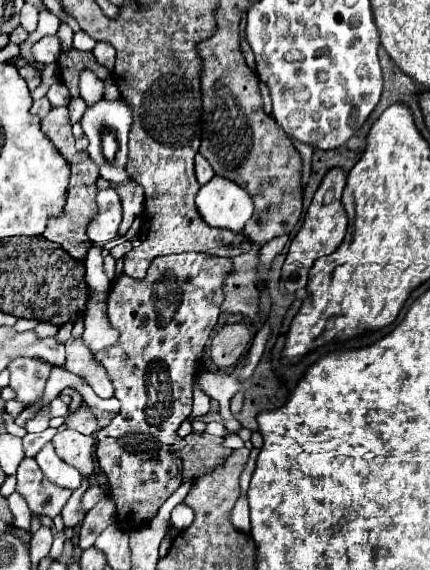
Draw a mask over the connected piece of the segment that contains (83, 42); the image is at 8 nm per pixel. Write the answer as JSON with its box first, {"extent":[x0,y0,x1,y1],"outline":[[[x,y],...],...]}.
{"extent":[72,31,96,51],"outline":[[[84,31],[74,33],[74,45],[72,45],[74,49],[78,49],[78,51],[92,51],[94,45],[96,45],[96,41],[88,33],[84,33]]]}

